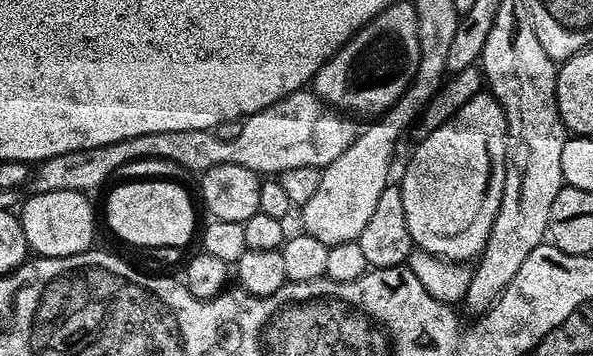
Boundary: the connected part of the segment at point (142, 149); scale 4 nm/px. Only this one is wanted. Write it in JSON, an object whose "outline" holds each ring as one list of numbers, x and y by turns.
{"outline":[[305,88,287,94,282,100,270,104,257,114,243,119,242,132,234,140,224,140,217,136,215,130,179,130,178,132,146,132,146,136,134,136,130,140,118,140,114,144,102,144,102,148,82,148,78,152,66,152,62,156,50,156,35,167,30,178,31,193,42,192,74,192,83,190,93,192,111,174,119,172,123,166,136,162,139,158,157,158,160,162,173,162,184,170,193,170,196,176,210,168,218,168,218,164,242,164,242,168,250,168,261,176,279,176,290,168,321,168,329,166,342,152,346,152,354,144,358,135,358,127,347,113,341,112,323,102,311,89]]}

